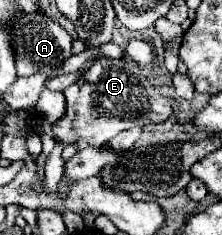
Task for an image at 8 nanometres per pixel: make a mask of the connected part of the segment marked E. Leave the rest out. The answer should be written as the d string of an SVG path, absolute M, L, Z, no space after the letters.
M97 59L85 73L83 81L65 89L65 99L67 115L53 125L55 139L65 145L77 143L79 147L103 147L125 129L163 123L173 115L169 99L153 89L135 63L123 63L121 59Z

